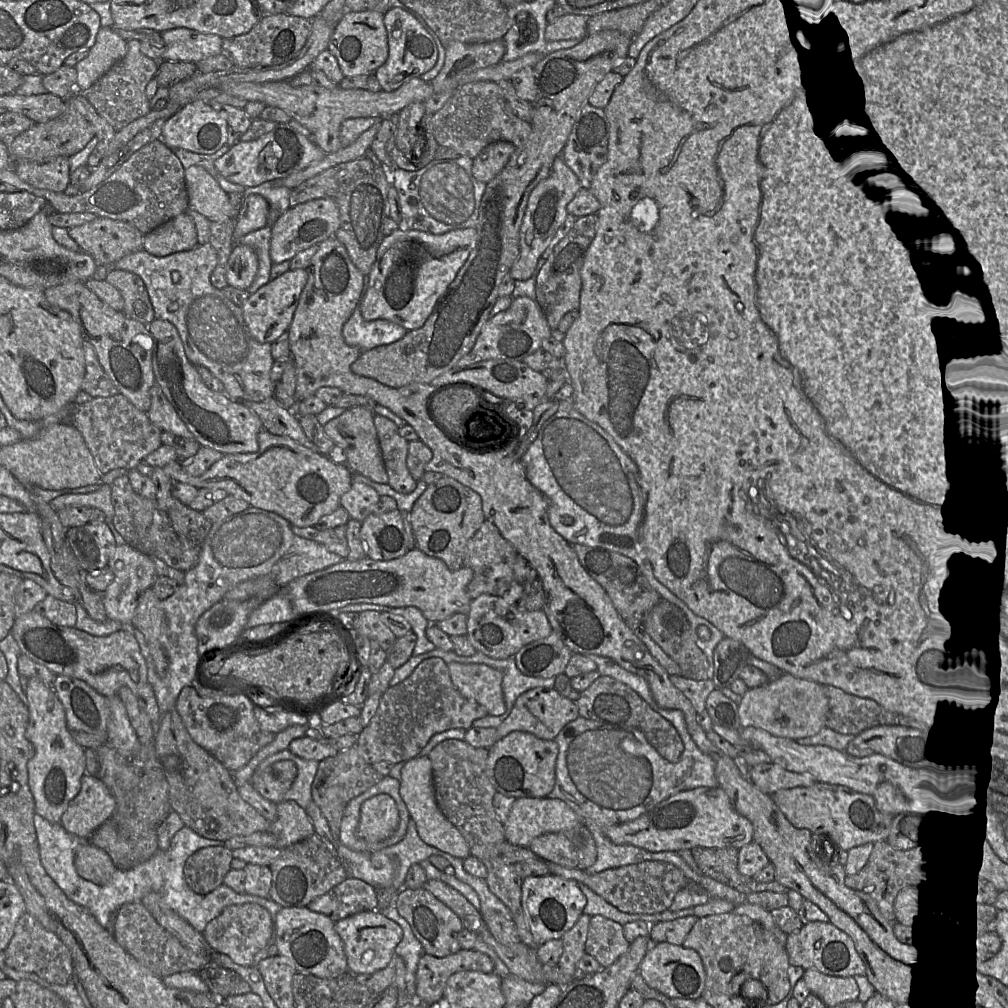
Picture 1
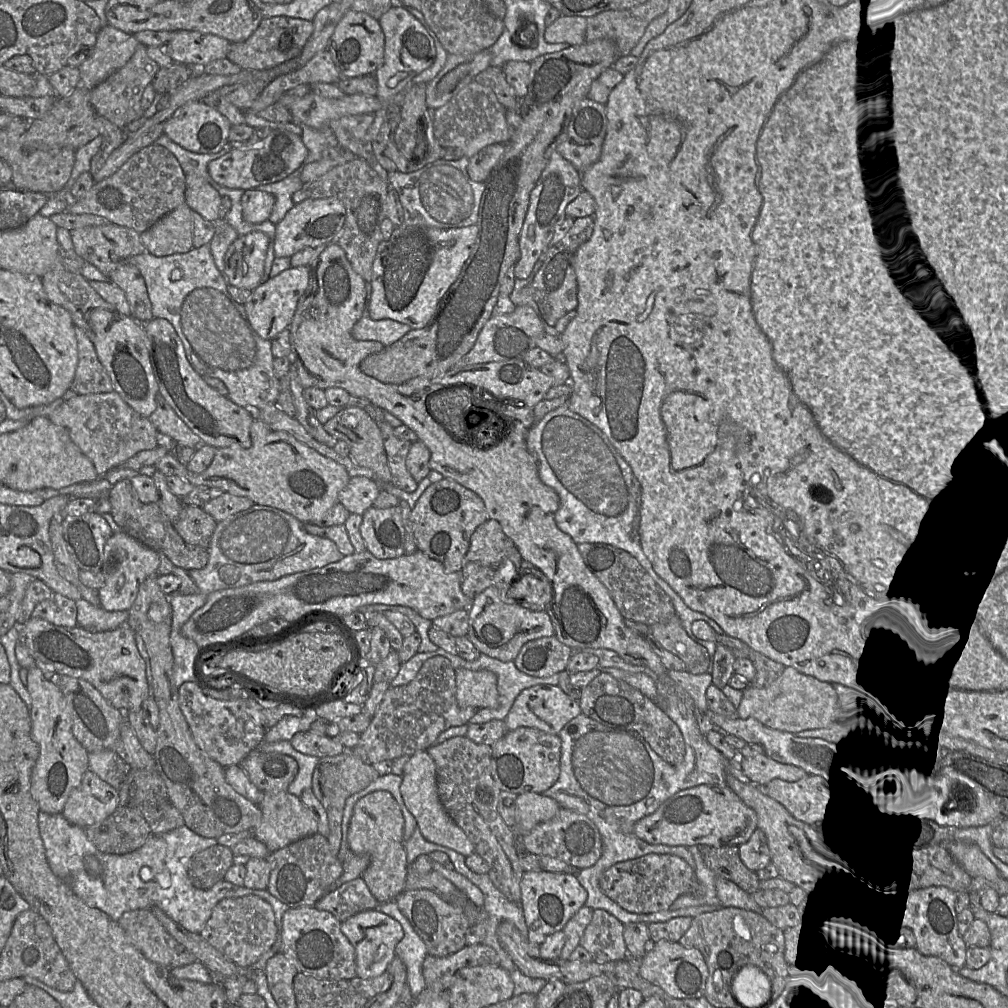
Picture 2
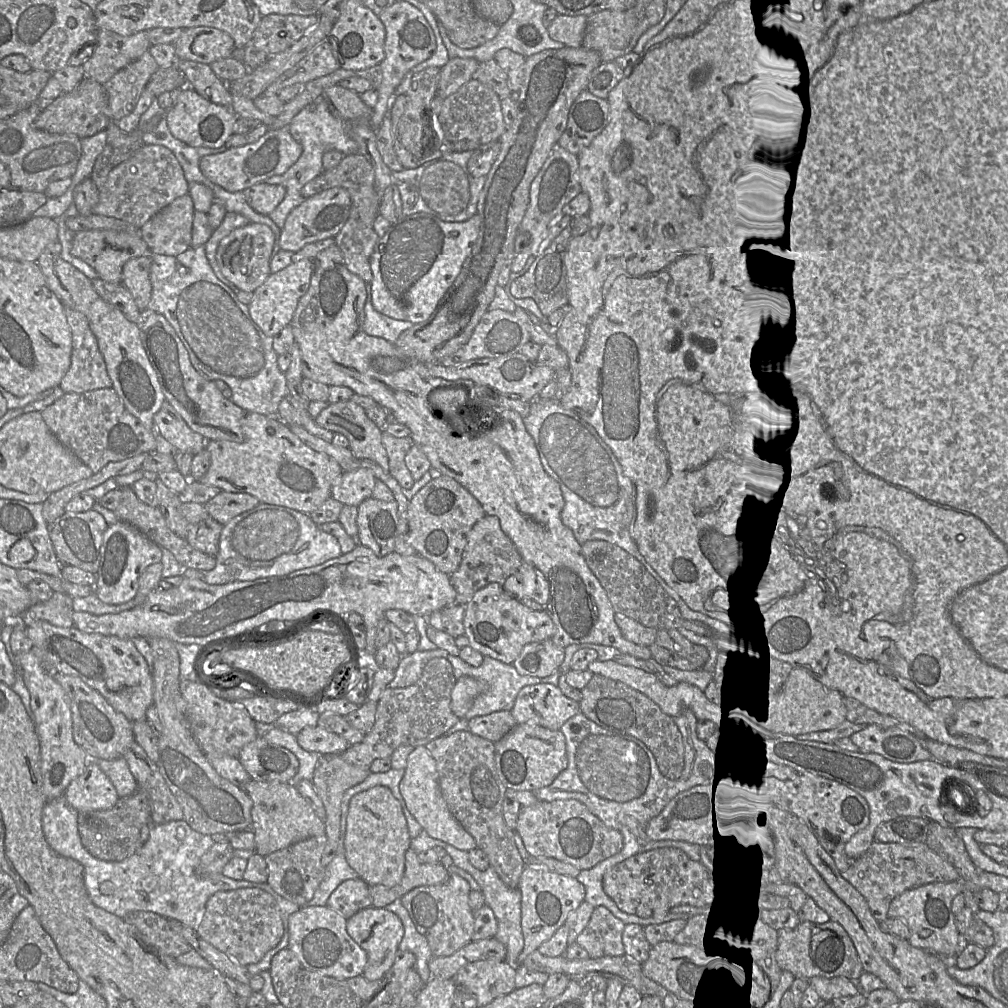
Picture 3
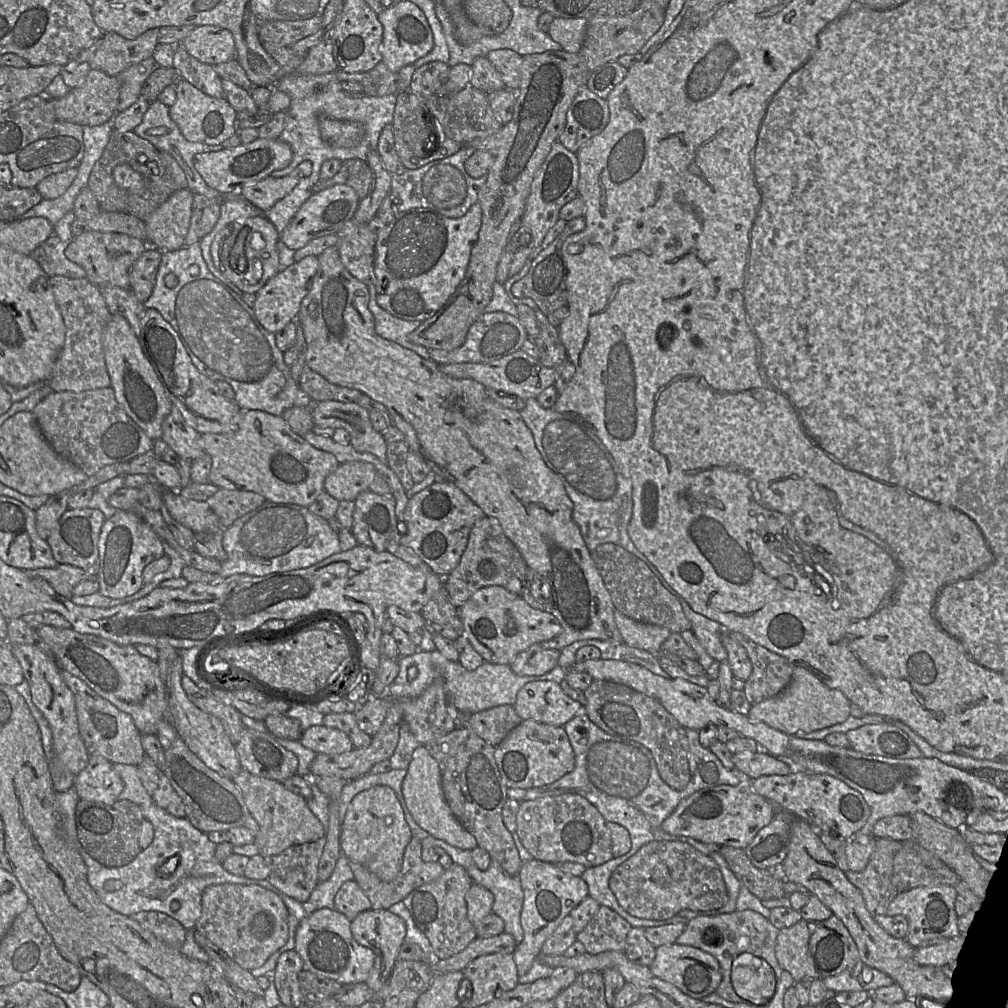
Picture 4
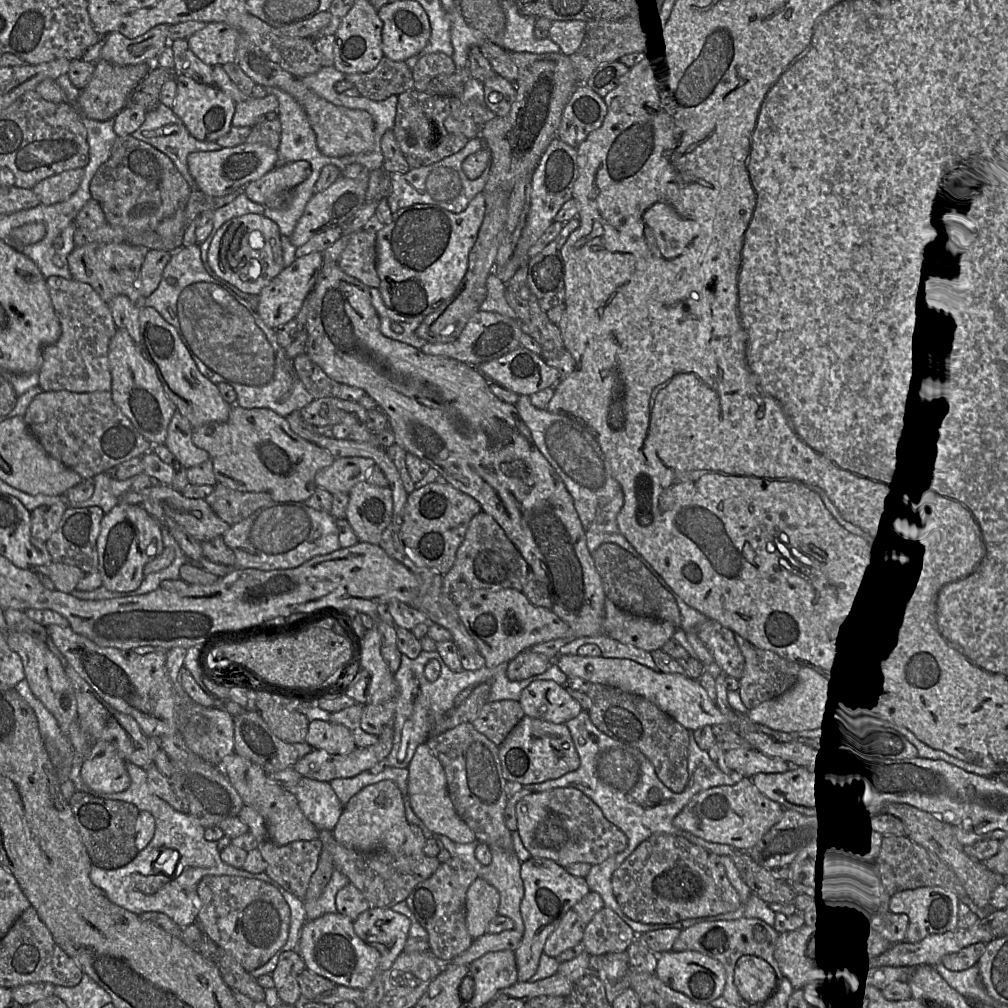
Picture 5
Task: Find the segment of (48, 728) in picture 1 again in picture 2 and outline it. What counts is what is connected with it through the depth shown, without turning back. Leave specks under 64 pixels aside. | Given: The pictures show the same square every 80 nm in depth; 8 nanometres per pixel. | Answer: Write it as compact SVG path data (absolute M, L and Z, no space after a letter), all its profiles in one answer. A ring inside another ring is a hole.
M39 667L27 669L26 688L31 697L29 709L31 737L39 745L39 756L31 773L31 794L41 811L57 814L88 770L89 752L72 733L72 719L67 701L60 688Z

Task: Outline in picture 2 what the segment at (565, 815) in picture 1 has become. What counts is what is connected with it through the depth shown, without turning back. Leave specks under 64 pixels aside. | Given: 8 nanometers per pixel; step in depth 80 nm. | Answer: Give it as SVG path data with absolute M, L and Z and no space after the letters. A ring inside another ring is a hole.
M533 792L517 795L515 835L518 838L530 832L540 823L553 819L560 805L552 798Z

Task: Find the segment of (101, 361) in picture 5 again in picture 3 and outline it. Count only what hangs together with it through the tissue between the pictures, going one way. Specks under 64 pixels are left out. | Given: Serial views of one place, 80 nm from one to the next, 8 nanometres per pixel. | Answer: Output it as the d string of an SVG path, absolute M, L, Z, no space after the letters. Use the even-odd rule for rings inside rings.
M65 308L65 314L72 335L72 353L70 367L58 387L65 393L112 387L97 339L86 316L70 308Z

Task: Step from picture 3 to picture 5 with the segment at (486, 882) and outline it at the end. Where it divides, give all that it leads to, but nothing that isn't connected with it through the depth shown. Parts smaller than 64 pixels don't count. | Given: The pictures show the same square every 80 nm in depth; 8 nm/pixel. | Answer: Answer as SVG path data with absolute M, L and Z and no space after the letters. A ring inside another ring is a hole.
M433 836L433 838L437 841L440 841L443 844L443 847L450 853L452 857L459 858L464 862L470 864L474 870L476 871L478 877L483 878L492 886L494 886L499 894L500 894L500 904L498 908L498 915L507 916L514 922L514 929L519 933L524 933L524 922L521 915L521 901L524 896L524 885L521 878L521 864L522 862L519 860L515 850L513 851L504 851L498 847L489 847L492 860L488 865L481 864L476 856L475 849L477 845L480 843L477 840L468 844L461 844L461 846L455 846L450 840L441 840Z

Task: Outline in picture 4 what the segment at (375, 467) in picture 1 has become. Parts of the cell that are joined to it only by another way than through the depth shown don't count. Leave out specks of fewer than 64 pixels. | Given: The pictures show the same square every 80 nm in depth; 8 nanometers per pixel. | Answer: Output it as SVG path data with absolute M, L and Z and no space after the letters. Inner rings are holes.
M320 401L311 415L314 425L345 429L356 451L371 453L381 462L388 463L387 443L383 434L373 428L369 410L357 402Z

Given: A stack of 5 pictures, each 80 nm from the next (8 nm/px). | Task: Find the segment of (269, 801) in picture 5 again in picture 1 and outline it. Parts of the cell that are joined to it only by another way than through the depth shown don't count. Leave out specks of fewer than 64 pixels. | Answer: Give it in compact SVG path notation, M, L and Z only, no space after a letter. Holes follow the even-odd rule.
M283 800L277 804L277 818L269 831L277 837L277 848L284 849L315 833L305 809L295 801Z

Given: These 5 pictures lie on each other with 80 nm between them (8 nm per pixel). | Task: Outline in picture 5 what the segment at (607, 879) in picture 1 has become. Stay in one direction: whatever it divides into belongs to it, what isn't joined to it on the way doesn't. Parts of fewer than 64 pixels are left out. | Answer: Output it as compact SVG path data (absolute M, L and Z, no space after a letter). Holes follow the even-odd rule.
M658 833L643 842L621 863L611 878L622 912L644 924L669 924L737 910L740 896L730 883L720 856L682 836Z

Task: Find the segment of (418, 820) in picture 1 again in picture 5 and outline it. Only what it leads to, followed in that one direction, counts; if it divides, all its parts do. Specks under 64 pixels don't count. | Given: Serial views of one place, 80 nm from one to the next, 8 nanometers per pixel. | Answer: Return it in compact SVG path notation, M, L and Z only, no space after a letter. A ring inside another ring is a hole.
M426 743L420 744L408 766L408 795L413 812L421 819L426 828L433 834L444 835L456 843L468 844L476 840L475 834L456 813L448 794L444 769L438 758L431 752Z

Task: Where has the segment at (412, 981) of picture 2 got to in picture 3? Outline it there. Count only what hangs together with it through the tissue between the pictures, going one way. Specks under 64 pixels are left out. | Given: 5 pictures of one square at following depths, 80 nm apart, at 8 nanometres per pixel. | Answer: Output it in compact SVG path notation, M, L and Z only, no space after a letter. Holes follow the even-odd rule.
M396 899L384 908L395 913L402 921L404 935L399 944L399 950L409 951L415 955L414 968L426 984L432 978L429 970L429 961L433 957L426 937L417 931L400 899Z

